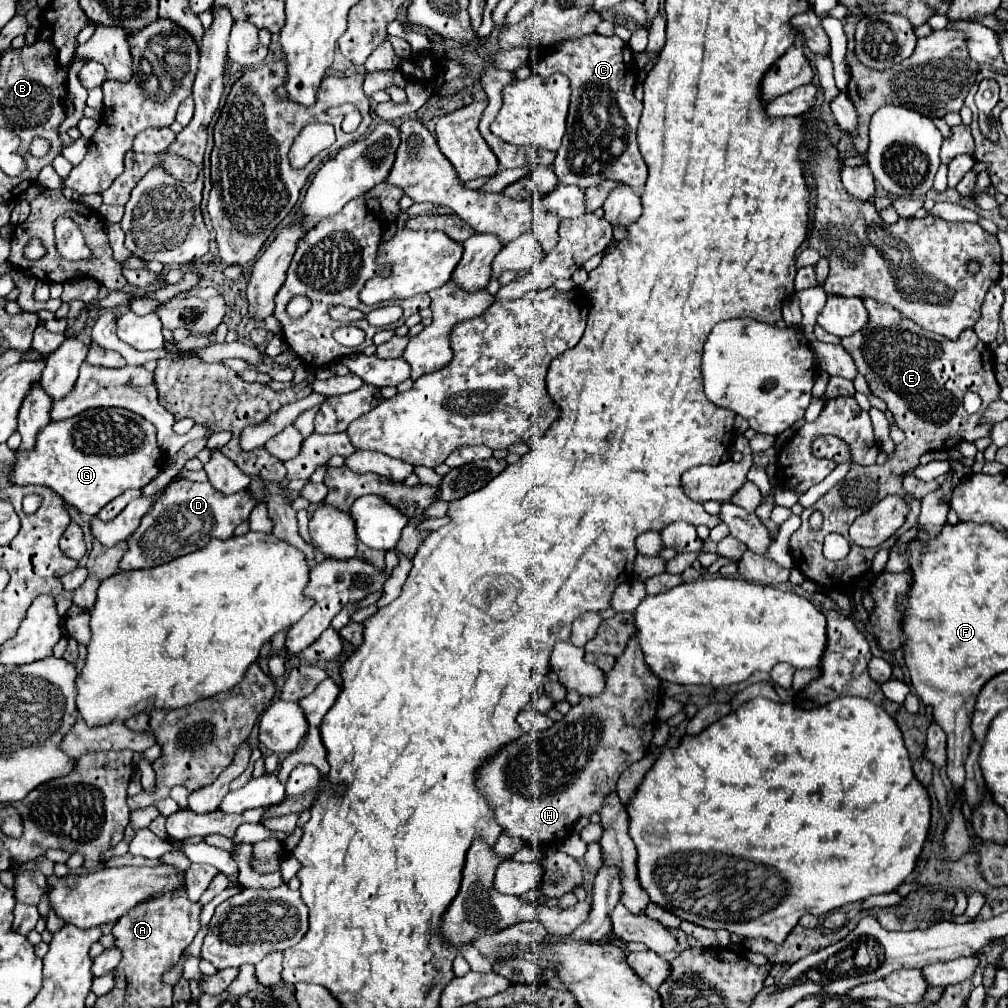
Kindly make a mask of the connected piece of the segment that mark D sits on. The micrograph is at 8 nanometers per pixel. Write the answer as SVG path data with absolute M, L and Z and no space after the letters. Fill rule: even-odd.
M190 480L174 482L168 486L166 494L156 502L152 512L142 518L132 538L126 540L130 548L124 554L120 568L122 570L154 568L178 556L204 548L210 542L210 538L226 540L232 536L238 524L248 520L256 504L258 502L252 496L248 496L248 490L240 490L236 494L226 496L214 490L210 482L190 482Z

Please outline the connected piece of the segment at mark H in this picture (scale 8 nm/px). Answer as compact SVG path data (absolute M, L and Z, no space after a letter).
M632 638L622 656L616 658L616 664L614 668L604 674L604 682L606 682L606 688L598 694L598 696L580 696L580 702L576 706L570 708L570 712L566 712L562 716L562 720L554 722L552 728L548 730L542 730L542 732L530 732L530 734L522 734L518 740L506 744L494 758L490 758L482 768L480 768L480 778L476 780L476 786L480 786L480 792L484 796L488 796L488 802L492 802L492 808L494 808L494 814L496 814L496 822L502 826L502 830L508 834L508 836L516 836L516 838L522 838L526 846L530 848L554 848L554 846L560 846L560 842L570 834L568 828L580 818L580 816L590 816L594 812L600 810L602 806L602 800L604 800L604 794L608 794L608 790L616 790L616 780L618 776L634 762L638 762L640 758L646 756L646 750L648 750L648 744L652 740L652 732L654 732L654 724L656 724L656 708L658 708L658 702L660 702L660 680L654 678L654 674L648 670L646 662L644 662L644 656L640 654L640 646L636 646L636 638Z

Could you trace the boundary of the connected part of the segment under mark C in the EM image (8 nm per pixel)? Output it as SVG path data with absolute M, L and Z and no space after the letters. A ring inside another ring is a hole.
M600 34L560 40L548 48L546 56L534 56L528 64L540 76L560 72L570 80L572 94L566 134L554 160L554 174L560 182L586 190L604 180L628 182L632 178L630 166L646 166L636 142L636 128L642 114L642 102L634 98L636 62L626 42L618 36L606 38Z

